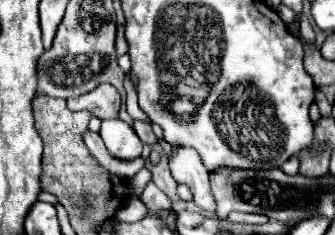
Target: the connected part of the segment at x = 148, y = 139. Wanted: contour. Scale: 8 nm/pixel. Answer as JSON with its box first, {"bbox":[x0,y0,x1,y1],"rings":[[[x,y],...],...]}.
{"bbox":[134,122,156,144],"rings":[[[134,122],[134,130],[140,134],[140,138],[144,140],[144,144],[154,144],[156,142],[156,136],[154,136],[150,124],[146,126],[144,122]]]}

